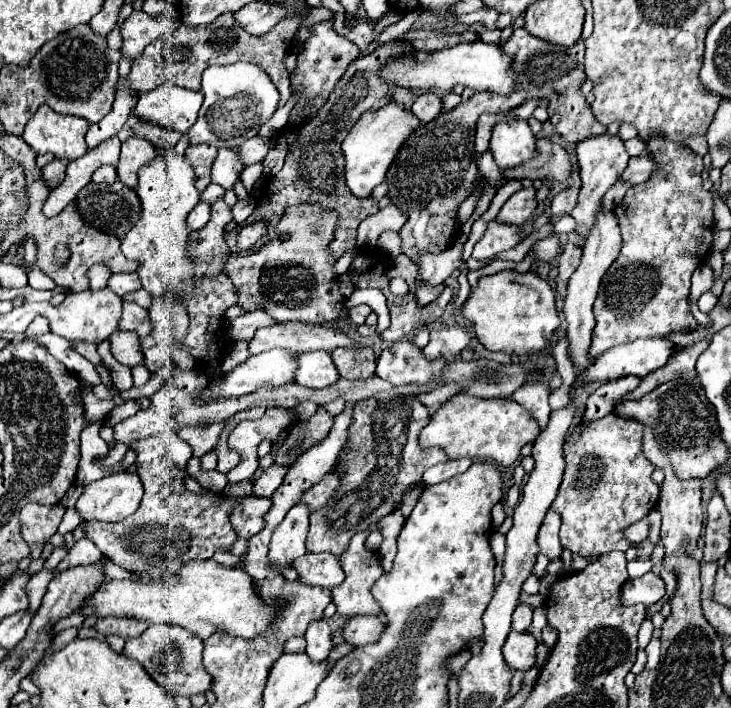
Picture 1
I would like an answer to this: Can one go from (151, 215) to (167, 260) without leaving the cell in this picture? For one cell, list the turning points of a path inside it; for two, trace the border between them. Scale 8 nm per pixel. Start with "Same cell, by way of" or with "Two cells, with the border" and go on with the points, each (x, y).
Same cell, by way of (161, 238)

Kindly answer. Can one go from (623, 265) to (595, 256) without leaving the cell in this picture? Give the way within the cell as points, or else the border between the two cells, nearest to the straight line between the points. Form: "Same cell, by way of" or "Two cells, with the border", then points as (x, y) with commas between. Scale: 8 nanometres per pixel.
Two cells, with the border (592, 339), (595, 324), (593, 305), (597, 298), (603, 275), (611, 267), (613, 261), (617, 259), (622, 247), (618, 215), (614, 210)

